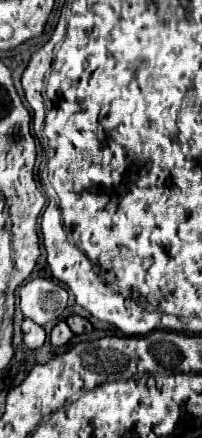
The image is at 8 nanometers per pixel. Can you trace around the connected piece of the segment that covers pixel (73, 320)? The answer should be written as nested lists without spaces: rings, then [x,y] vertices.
[[[69,315],[65,321],[67,321],[67,325],[73,333],[85,333],[85,331],[91,329],[91,323],[87,319],[79,317],[79,315]]]

